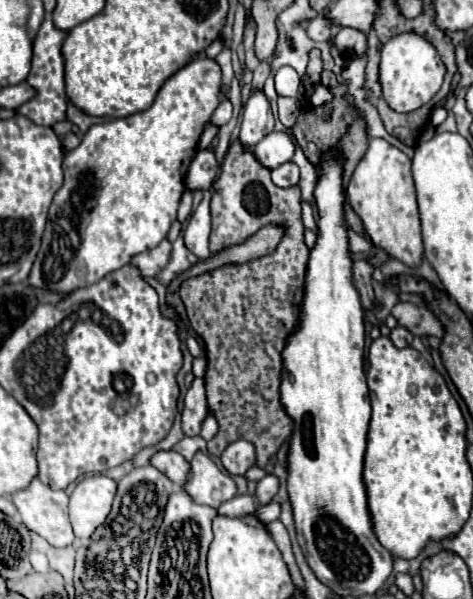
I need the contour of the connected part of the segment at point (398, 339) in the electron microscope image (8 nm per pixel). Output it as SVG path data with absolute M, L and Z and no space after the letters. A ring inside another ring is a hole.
M397 326L397 328L393 328L393 330L391 330L389 340L391 340L391 342L397 346L397 348L405 348L405 346L409 346L409 344L411 344L413 336L411 336L411 334L409 334L405 328Z

